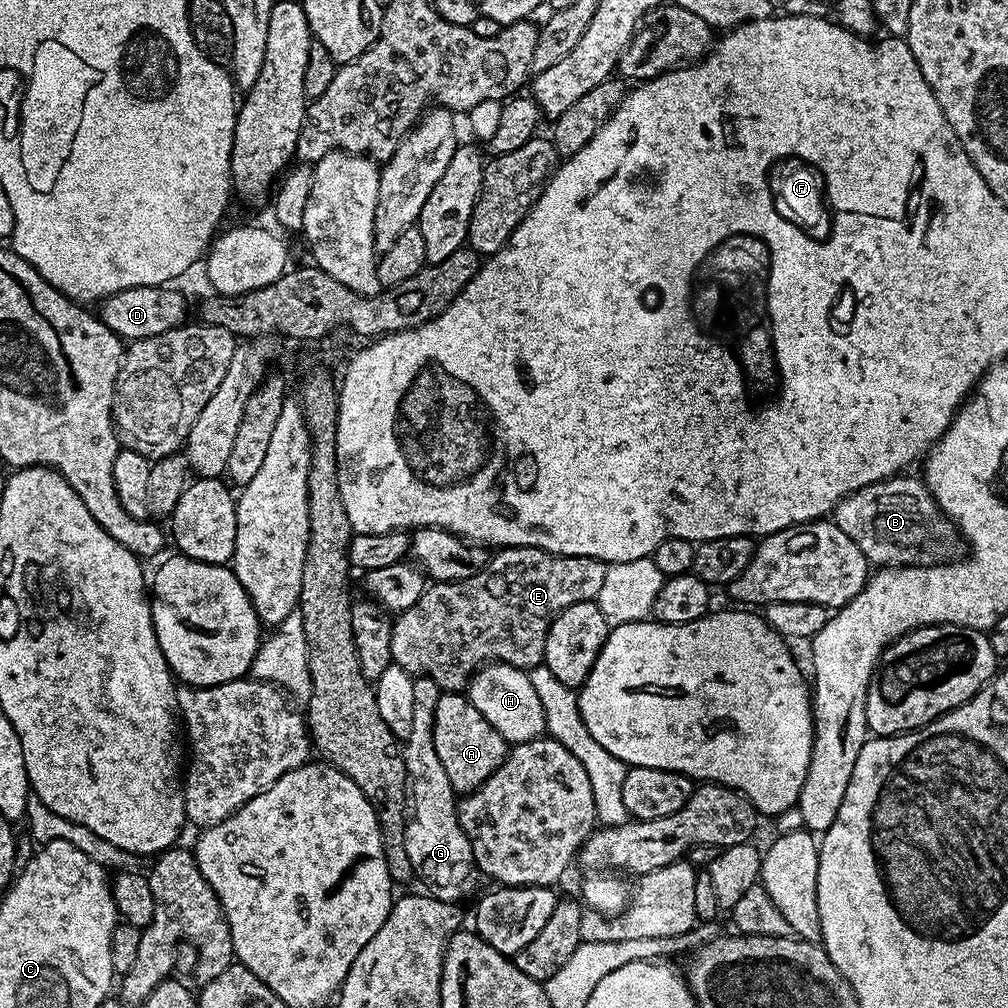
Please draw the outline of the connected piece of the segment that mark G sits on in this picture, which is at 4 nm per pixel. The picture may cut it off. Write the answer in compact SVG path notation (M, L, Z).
M414 678L414 722L408 739L402 744L404 761L410 781L410 819L404 835L406 854L410 854L412 871L425 884L427 891L436 900L456 904L468 888L468 879L476 868L476 859L470 842L460 825L458 796L452 791L446 769L438 762L438 750L434 750L434 710L442 695L433 679Z

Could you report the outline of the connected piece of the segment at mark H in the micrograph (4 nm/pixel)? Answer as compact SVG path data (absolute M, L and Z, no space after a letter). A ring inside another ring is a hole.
M491 663L480 669L472 677L466 695L474 710L502 734L509 745L529 744L531 740L545 735L545 720L538 693L534 690L529 673L523 668L512 668L509 664Z

